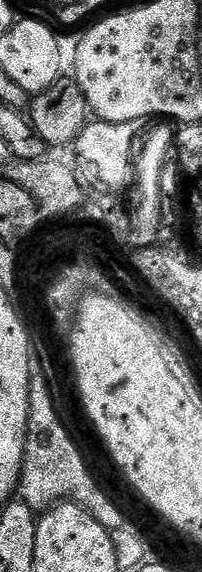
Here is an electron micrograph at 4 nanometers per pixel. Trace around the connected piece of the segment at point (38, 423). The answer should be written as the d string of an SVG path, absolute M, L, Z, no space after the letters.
M36 372L29 377L29 433L25 439L25 461L21 467L21 483L19 485L20 499L25 504L31 506L33 511L44 514L53 507L65 501L80 504L86 508L95 519L107 529L115 529L123 522L123 516L117 509L117 504L93 481L93 476L89 473L89 468L85 465L85 460L81 457L81 452L77 449L77 444L73 441L71 433L65 429L65 424L61 421L61 416L57 413L57 404L53 401L53 392L49 389L49 380L46 373Z

